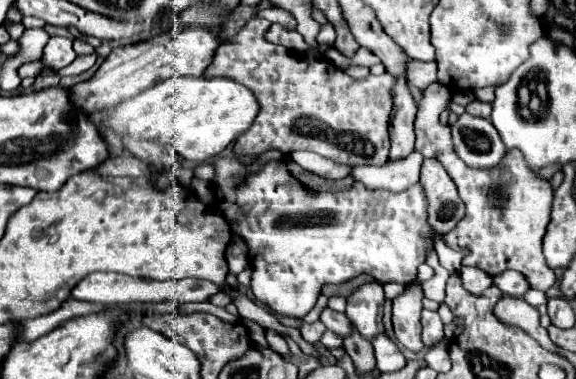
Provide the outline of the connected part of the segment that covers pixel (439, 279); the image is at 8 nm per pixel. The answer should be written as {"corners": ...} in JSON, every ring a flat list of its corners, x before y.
{"corners":[[435,250,429,251,427,255,425,262,433,268,435,274,431,279,421,283,424,296,438,303,442,303,445,298,446,283,451,274,439,264]]}

